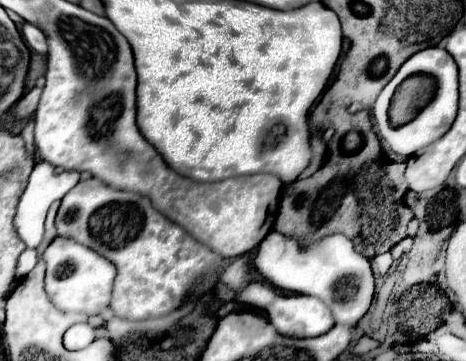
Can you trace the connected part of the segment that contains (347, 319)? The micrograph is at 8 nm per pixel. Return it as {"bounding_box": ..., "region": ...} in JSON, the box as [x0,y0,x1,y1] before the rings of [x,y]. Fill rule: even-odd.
{"bounding_box":[255,231,375,325],"region":[[[271,231],[257,249],[255,269],[277,289],[323,299],[331,307],[335,323],[357,325],[373,299],[375,287],[369,259],[357,253],[351,239],[341,233],[301,245],[295,237]]]}

